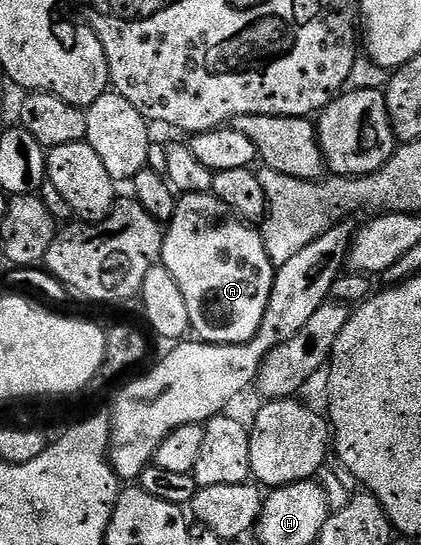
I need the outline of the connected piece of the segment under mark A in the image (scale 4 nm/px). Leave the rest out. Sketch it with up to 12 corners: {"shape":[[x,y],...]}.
{"shape":[[210,192],[178,196],[161,267],[204,344],[247,344],[275,261]]}

